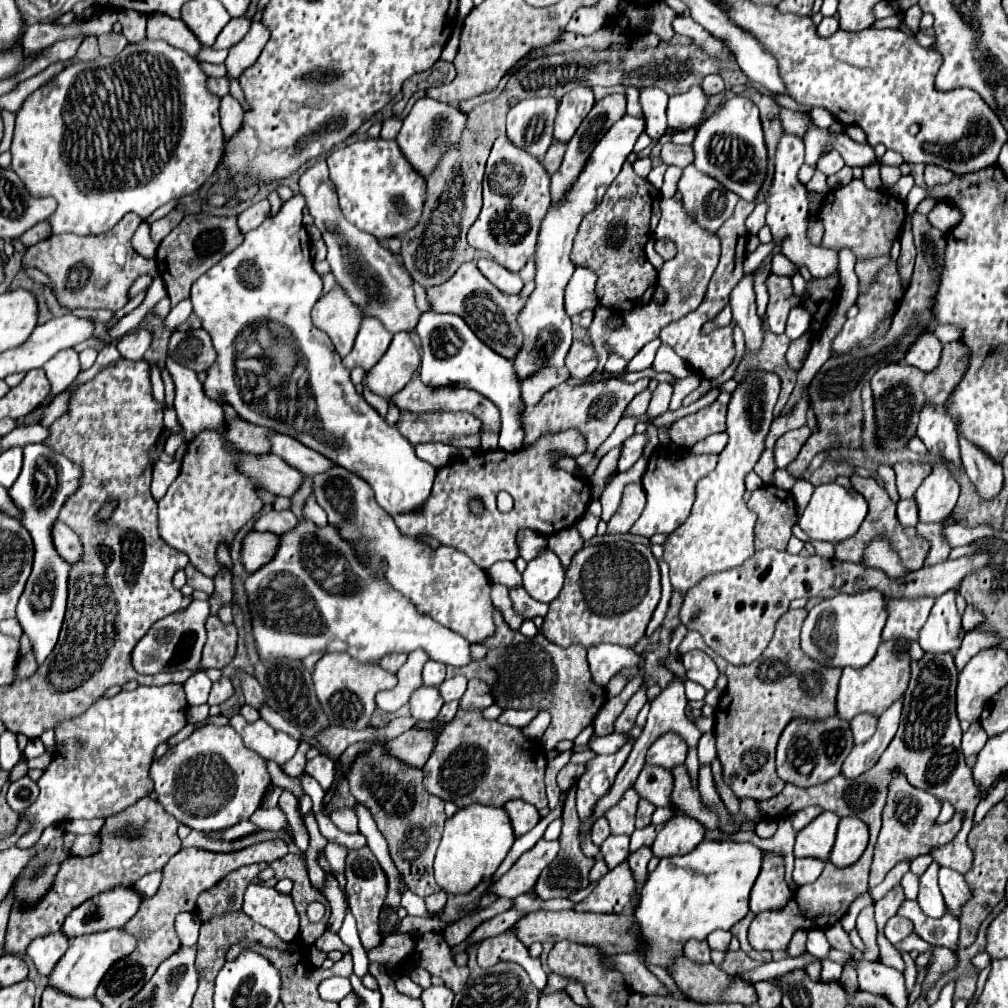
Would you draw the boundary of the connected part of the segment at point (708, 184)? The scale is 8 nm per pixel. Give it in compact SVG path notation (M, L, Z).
M693 166L683 170L679 178L677 192L681 194L681 202L689 214L693 214L695 222L709 232L715 232L731 214L737 204L737 196L721 186L711 176L697 172Z

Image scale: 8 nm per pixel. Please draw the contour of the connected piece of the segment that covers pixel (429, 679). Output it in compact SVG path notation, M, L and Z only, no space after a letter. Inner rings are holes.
M427 660L425 668L423 668L423 684L425 686L439 686L445 680L445 664L435 662L435 660Z

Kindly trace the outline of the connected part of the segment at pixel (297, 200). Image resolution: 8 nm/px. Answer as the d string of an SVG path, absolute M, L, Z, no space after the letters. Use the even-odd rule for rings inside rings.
M301 194L293 196L281 206L275 216L269 216L259 228L245 234L241 246L227 254L219 264L205 272L191 288L193 312L201 320L201 326L211 334L213 346L217 350L217 362L209 368L205 380L205 394L211 398L223 398L237 410L241 418L255 426L273 428L277 432L287 432L305 446L317 450L319 454L331 458L335 464L347 468L349 472L367 480L375 492L377 504L391 516L409 514L421 510L429 500L429 492L437 474L437 468L415 456L415 448L403 438L393 426L389 426L379 412L365 402L361 394L355 392L355 386L349 378L349 370L341 364L341 356L333 350L329 336L323 330L317 330L311 322L311 308L319 300L323 282L313 270L311 262L311 238L301 224L301 212L305 200ZM259 268L261 282L255 282ZM258 320L272 320L289 326L293 338L309 362L309 382L313 382L313 396L317 398L317 432L315 434L297 434L289 426L281 426L277 418L265 417L257 410L249 410L249 404L243 400L241 390L237 390L233 362L233 338L246 326Z

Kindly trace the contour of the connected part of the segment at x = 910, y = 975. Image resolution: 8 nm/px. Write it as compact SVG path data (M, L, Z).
M900 952L900 954L906 964L906 969L903 975L905 978L905 986L907 993L908 995L910 995L915 986L917 969L915 961L910 957L910 954L908 952Z

